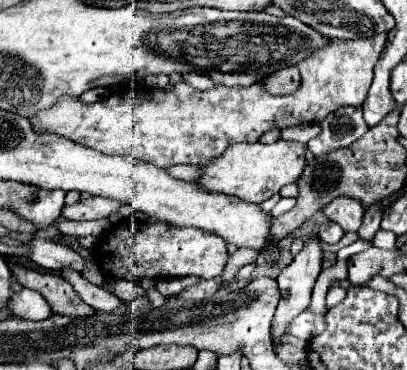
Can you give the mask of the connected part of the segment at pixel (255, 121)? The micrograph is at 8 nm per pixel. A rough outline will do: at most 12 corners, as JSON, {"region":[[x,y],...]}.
{"region":[[385,33],[331,39],[291,95],[179,81],[37,131],[157,167],[203,165],[273,127],[361,105]]}

